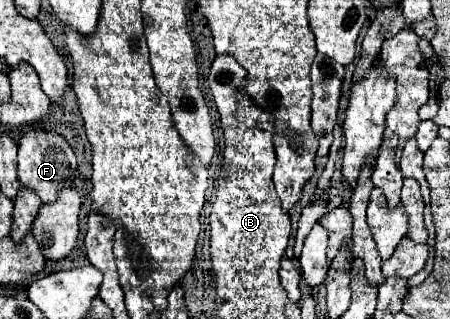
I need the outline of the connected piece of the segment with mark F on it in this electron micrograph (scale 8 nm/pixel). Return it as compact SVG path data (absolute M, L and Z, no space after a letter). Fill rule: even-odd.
M34 129L24 131L18 143L18 177L22 187L34 191L44 205L54 203L62 189L74 187L76 173L78 173L76 155L66 143L66 139L48 131L34 131Z

